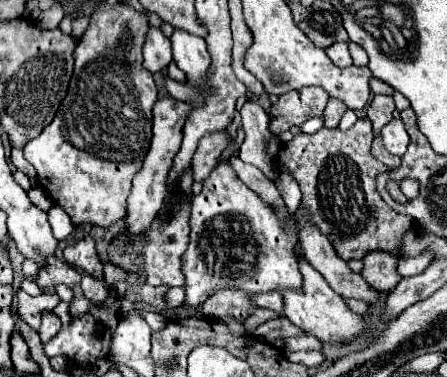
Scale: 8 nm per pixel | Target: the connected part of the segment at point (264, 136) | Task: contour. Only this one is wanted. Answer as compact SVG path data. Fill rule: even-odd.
M253 100L245 102L245 106L239 110L241 124L245 130L245 142L241 144L239 158L247 164L257 166L269 180L275 180L279 176L273 158L265 152L265 146L271 138L269 132L269 116L267 112Z

